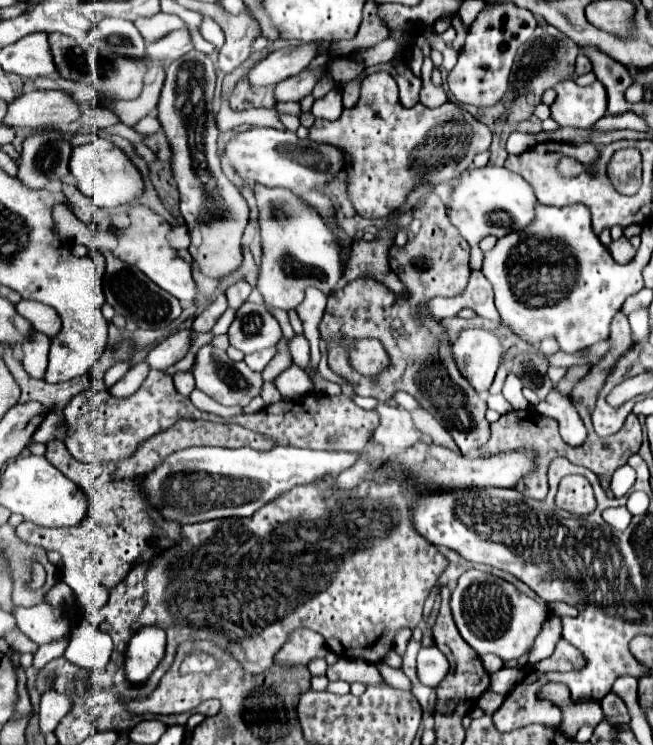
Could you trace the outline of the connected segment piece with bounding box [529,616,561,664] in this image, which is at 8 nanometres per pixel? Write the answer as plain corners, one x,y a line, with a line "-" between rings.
549,616
549,622
545,622
543,632
537,636
535,646
529,652
529,664
537,664
539,660
553,654
553,648
557,644
557,640
561,638
561,632
557,628
557,624
561,624
559,620
561,620
559,616

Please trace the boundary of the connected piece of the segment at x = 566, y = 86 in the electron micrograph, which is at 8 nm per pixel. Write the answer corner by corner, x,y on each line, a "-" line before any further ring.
565,80
555,86
555,92
557,100
551,106
551,118
561,126
591,128
607,114
607,92
601,82
581,88
573,80

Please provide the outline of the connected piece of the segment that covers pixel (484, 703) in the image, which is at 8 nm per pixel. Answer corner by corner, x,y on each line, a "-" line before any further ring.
485,692
483,696
481,696
481,700
477,702
481,708
485,708
485,712
487,712
487,716
491,716
501,704
503,704
503,698
505,696
501,696
501,694
497,694
497,692

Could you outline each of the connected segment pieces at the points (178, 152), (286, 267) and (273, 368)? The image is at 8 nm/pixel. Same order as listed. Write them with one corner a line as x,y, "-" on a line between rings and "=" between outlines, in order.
195,52
195,62
173,62
167,68
167,78
165,78
161,98
157,104
157,118
171,146
171,170
173,170
173,178
181,194
181,214
187,222
189,236
191,236
189,252
205,276
225,278
231,272
235,272
243,262
241,236
249,220
249,204
239,194
239,190
235,192
233,184
227,180
221,168
221,160
217,154
219,130
215,124
215,114
213,114
213,104
211,104
213,92
215,92
215,64
209,56
=
255,184
253,192
259,208
263,248
259,280
255,288
263,294
265,302
283,310
291,310
303,302
307,286
315,286
321,292
331,294
347,268
347,260
341,256
343,252
335,240
335,234
331,232
331,226
311,204
299,200
299,196
291,190
=
285,338
277,344
277,348
279,348
279,354
277,354
277,356
269,362
269,366
261,372
263,380
267,380
267,382
273,382
285,368
289,368
289,366
293,364
291,354
289,354
289,350
287,350
287,342
285,342

